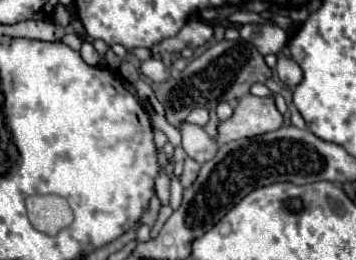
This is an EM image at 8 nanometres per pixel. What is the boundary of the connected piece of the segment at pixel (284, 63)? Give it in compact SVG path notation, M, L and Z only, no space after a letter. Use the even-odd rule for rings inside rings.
M283 53L277 55L277 75L279 75L279 79L281 79L287 87L291 87L291 89L303 79L301 67L299 67L291 57L285 57Z

